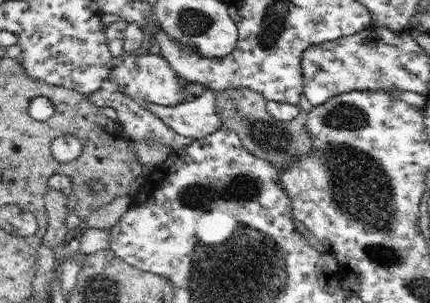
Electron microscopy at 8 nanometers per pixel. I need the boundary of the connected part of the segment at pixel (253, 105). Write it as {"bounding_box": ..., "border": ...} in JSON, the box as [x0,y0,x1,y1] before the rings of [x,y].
{"bounding_box":[216,88,312,167],"border":[[[248,88],[216,90],[216,112],[222,120],[222,127],[230,128],[238,134],[242,145],[254,156],[268,160],[281,167],[292,163],[296,157],[312,151],[312,138],[306,126],[306,111],[290,121],[275,120],[267,110],[267,99],[261,94]]]}

